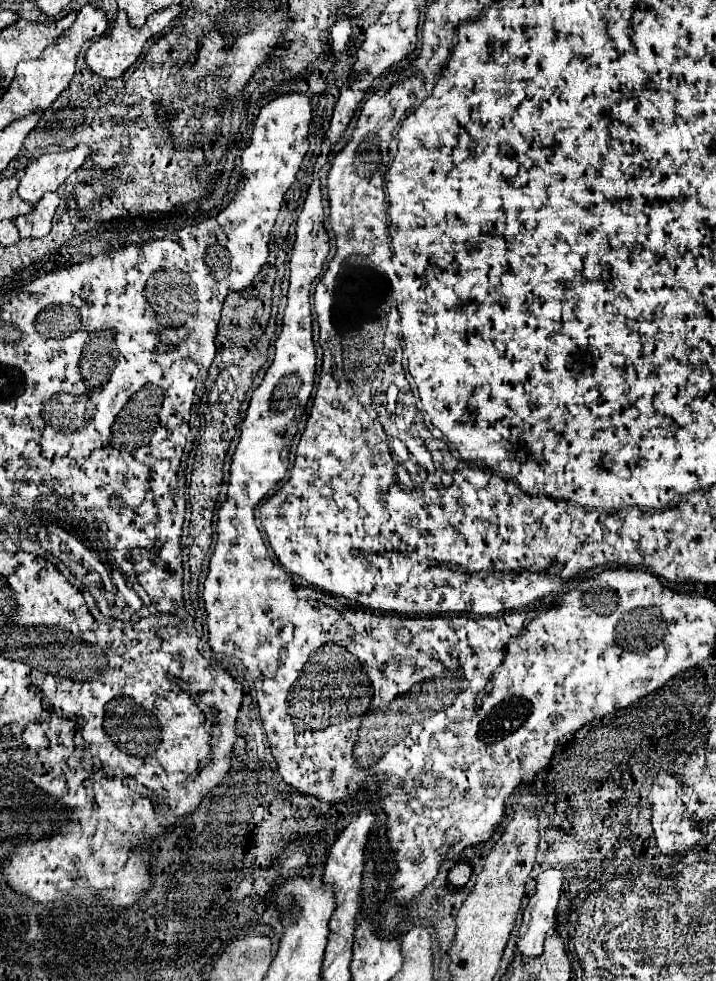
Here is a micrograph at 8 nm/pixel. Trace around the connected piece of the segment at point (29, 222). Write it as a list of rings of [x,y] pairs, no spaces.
[[[47,192],[45,198],[41,198],[35,204],[31,214],[15,218],[15,224],[19,228],[19,236],[21,238],[43,238],[43,236],[47,236],[51,230],[51,220],[57,212],[57,206],[59,206],[57,192]]]

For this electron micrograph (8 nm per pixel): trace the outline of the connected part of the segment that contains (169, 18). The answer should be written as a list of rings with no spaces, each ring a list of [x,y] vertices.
[[[169,6],[169,8],[163,10],[163,12],[151,14],[151,16],[147,18],[145,26],[141,26],[141,28],[131,28],[131,26],[127,24],[127,14],[123,14],[123,12],[119,10],[119,12],[117,12],[117,18],[115,18],[115,22],[113,22],[113,32],[109,32],[107,36],[101,36],[99,40],[95,40],[95,42],[89,46],[89,50],[87,50],[87,54],[85,54],[87,66],[89,66],[91,72],[95,72],[99,78],[105,78],[105,80],[121,78],[123,72],[139,58],[139,54],[141,54],[145,42],[147,42],[151,36],[163,32],[163,30],[179,16],[179,12],[181,12],[181,6]]]

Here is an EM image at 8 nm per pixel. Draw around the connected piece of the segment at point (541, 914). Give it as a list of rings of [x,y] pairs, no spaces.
[[[549,868],[539,874],[537,890],[529,898],[523,912],[523,924],[519,928],[517,952],[525,956],[539,956],[543,952],[543,940],[555,928],[555,910],[561,894],[563,870]]]

